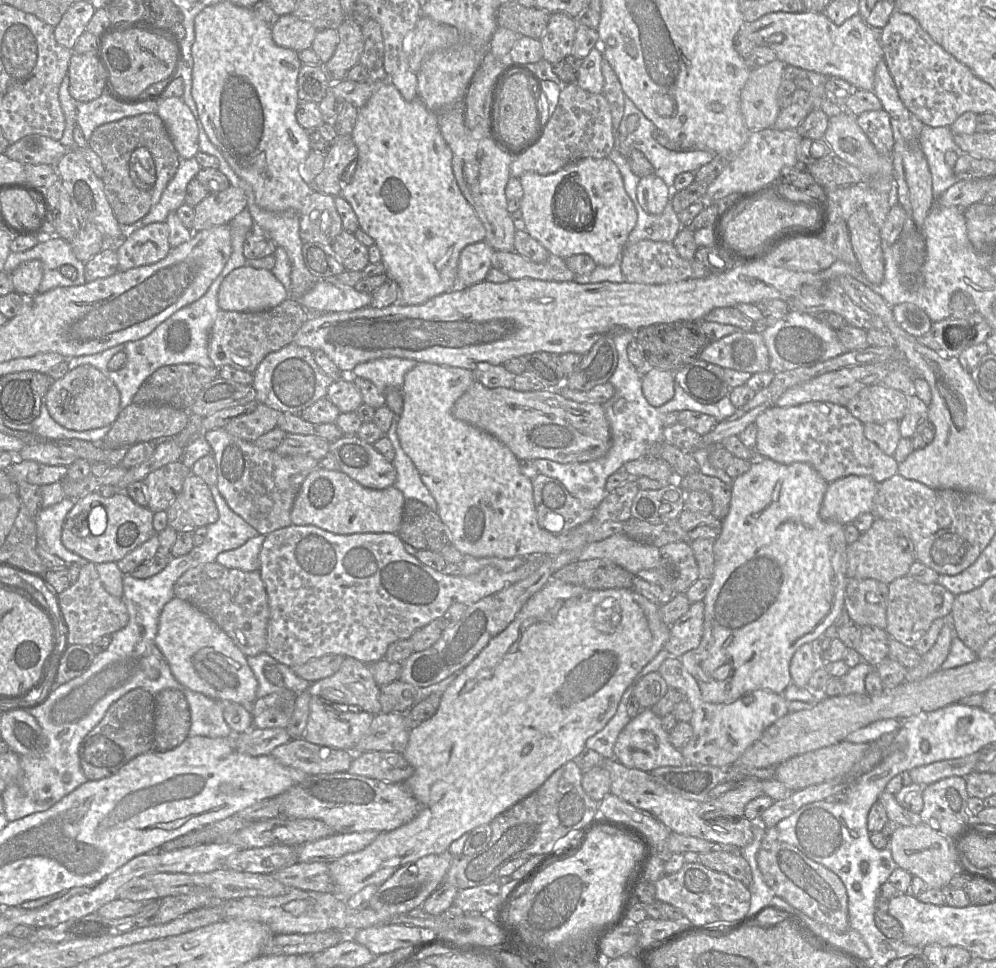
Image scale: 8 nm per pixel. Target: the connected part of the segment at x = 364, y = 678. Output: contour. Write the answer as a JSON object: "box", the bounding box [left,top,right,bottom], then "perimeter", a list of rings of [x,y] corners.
{"box":[308,657,381,716],"perimeter":[[[345,657],[340,669],[334,675],[311,683],[308,691],[312,696],[329,703],[357,706],[374,716],[381,713],[381,687],[376,683],[369,665],[352,657]]]}

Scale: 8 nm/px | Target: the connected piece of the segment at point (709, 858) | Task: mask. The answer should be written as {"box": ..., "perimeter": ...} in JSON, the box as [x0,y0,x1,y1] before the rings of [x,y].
{"box":[697,851,753,891],"perimeter":[[[711,851],[697,853],[698,862],[705,867],[740,881],[749,891],[753,882],[751,868],[741,851]]]}

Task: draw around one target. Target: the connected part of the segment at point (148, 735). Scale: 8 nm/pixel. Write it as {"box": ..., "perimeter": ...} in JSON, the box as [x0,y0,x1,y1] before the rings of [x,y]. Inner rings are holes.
{"box":[79,689,155,781],"perimeter":[[[143,689],[127,692],[108,708],[103,719],[83,738],[79,746],[80,766],[88,780],[95,781],[110,777],[135,757],[154,751],[154,712],[155,696]]]}

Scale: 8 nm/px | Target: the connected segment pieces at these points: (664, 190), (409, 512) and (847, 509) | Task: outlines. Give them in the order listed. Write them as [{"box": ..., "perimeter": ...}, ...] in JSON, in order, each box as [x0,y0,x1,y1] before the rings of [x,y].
[{"box":[637,174,672,215],"perimeter":[[[656,174],[640,178],[637,185],[637,199],[641,207],[649,214],[657,215],[663,212],[669,200],[672,189]]]},{"box":[397,498,451,552],"perimeter":[[[414,498],[405,499],[397,535],[417,550],[440,552],[451,544],[449,530],[438,513]]]},{"box":[819,475,878,526],"perimeter":[[[849,475],[835,480],[824,494],[819,511],[821,518],[844,526],[853,523],[859,515],[873,511],[877,487],[878,484],[866,476]]]}]

